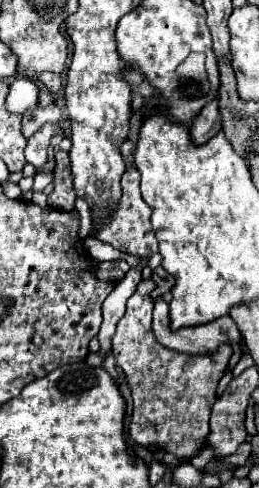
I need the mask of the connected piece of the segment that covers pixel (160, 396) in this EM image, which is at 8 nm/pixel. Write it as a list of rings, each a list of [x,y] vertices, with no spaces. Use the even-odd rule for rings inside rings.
[[[141,281],[137,285],[137,291],[127,301],[127,311],[117,325],[117,333],[113,335],[113,355],[125,373],[133,397],[129,437],[145,449],[155,445],[177,459],[189,459],[205,445],[209,435],[209,415],[217,399],[217,383],[231,357],[231,347],[223,345],[215,355],[187,355],[185,359],[183,353],[159,345],[151,331],[151,291],[153,281]]]

